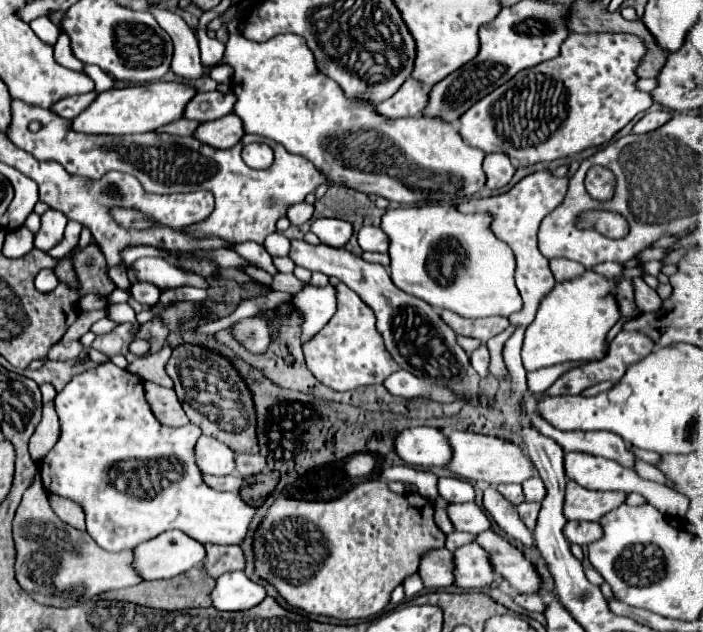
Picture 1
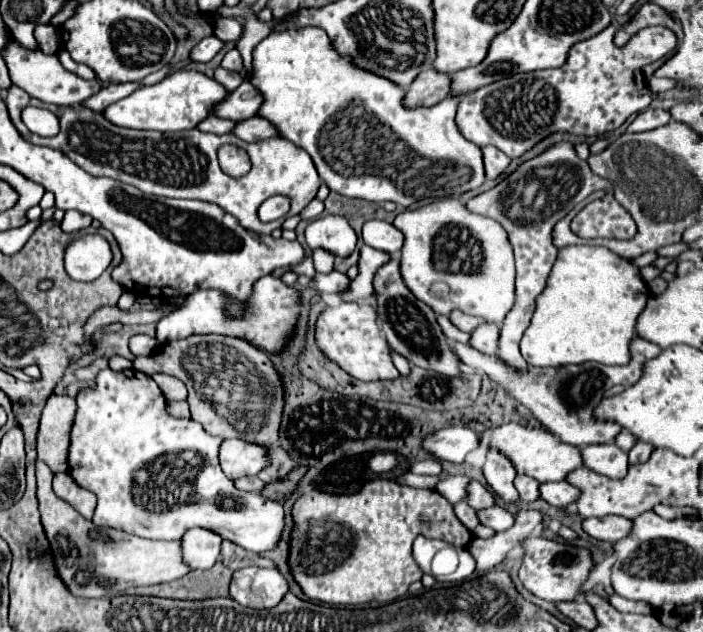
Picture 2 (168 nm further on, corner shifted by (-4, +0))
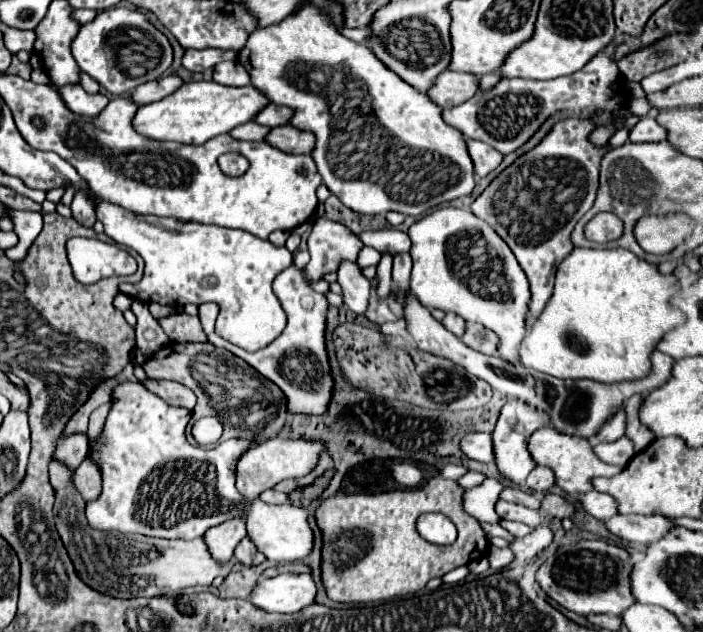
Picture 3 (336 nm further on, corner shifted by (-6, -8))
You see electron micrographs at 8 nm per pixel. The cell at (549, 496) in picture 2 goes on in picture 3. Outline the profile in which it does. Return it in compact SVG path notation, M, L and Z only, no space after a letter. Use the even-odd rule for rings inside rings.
M587 492L587 494L581 494L581 496L577 496L579 498L579 502L583 504L583 508L591 514L591 516L595 516L595 518L599 518L599 520L609 520L611 516L615 516L615 514L619 514L619 504L615 502L615 498L611 498L609 494L603 494L603 492Z

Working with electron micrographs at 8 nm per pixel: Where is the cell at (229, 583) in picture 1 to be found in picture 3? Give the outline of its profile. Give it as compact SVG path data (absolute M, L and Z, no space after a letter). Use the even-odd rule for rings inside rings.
M279 574L259 582L251 594L251 602L267 612L293 614L315 604L317 584L311 574Z

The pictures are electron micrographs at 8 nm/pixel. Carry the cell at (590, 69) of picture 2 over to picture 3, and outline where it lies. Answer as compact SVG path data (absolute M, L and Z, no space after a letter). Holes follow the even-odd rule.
M605 50L603 54L597 54L587 66L583 66L583 70L555 78L553 82L503 78L491 90L479 92L467 102L443 110L443 120L457 128L463 136L487 142L501 154L509 154L521 144L525 144L537 132L537 128L557 110L575 108L579 116L583 114L589 118L599 110L603 110L605 116L609 112L613 114L615 110L619 110L627 102L627 94L623 88L619 92L611 90L609 86L615 82L621 82L621 74L617 70L617 64L609 58Z

